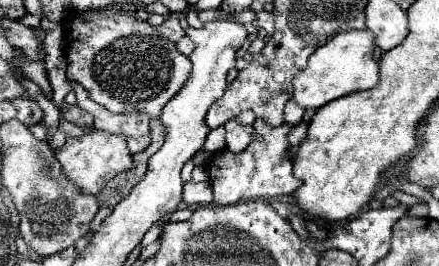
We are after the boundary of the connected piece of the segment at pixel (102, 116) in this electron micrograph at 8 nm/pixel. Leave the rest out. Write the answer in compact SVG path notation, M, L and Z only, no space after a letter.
M71 84L77 94L77 104L95 116L95 128L125 134L131 154L141 152L151 144L151 116L149 114L113 114L89 98L81 84Z

